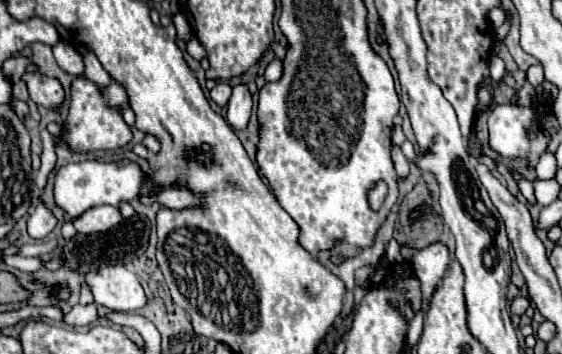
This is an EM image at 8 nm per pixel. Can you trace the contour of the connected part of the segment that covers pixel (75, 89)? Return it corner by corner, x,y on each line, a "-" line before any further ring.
83,76
73,78
69,114
67,114
67,124
65,124
65,132
61,134
61,140
71,152
111,150
111,148
125,146
133,138
133,134
119,110
127,106
129,106
129,100
123,84
117,84
113,80
107,88
99,88
89,78
83,78

